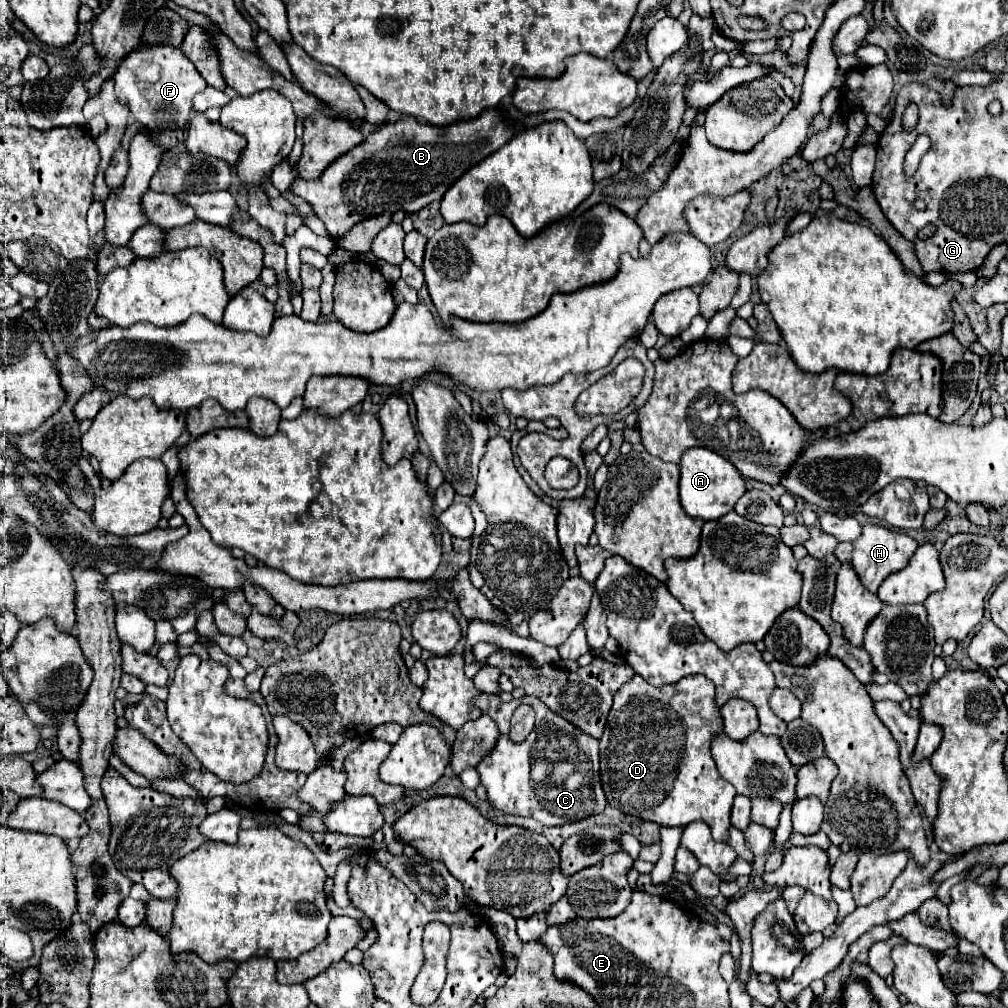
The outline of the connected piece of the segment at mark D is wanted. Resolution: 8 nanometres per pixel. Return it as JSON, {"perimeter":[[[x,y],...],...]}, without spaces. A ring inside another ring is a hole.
{"perimeter":[[[634,675],[614,695],[604,735],[600,739],[602,787],[612,807],[658,825],[682,827],[702,819],[712,829],[716,841],[728,843],[730,809],[736,789],[720,777],[710,753],[710,739],[722,733],[722,717],[714,701],[714,683],[704,675],[688,675],[678,683],[654,687]]]}

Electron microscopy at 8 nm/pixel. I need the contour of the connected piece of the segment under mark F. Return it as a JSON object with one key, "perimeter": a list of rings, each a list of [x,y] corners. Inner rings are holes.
{"perimeter":[[[168,45],[134,51],[116,69],[114,83],[120,103],[128,105],[134,121],[142,129],[152,133],[160,129],[188,127],[192,99],[196,93],[202,91],[202,87],[206,87],[206,81],[202,79],[202,75],[198,75],[194,63],[190,63],[180,49],[172,49]]]}

